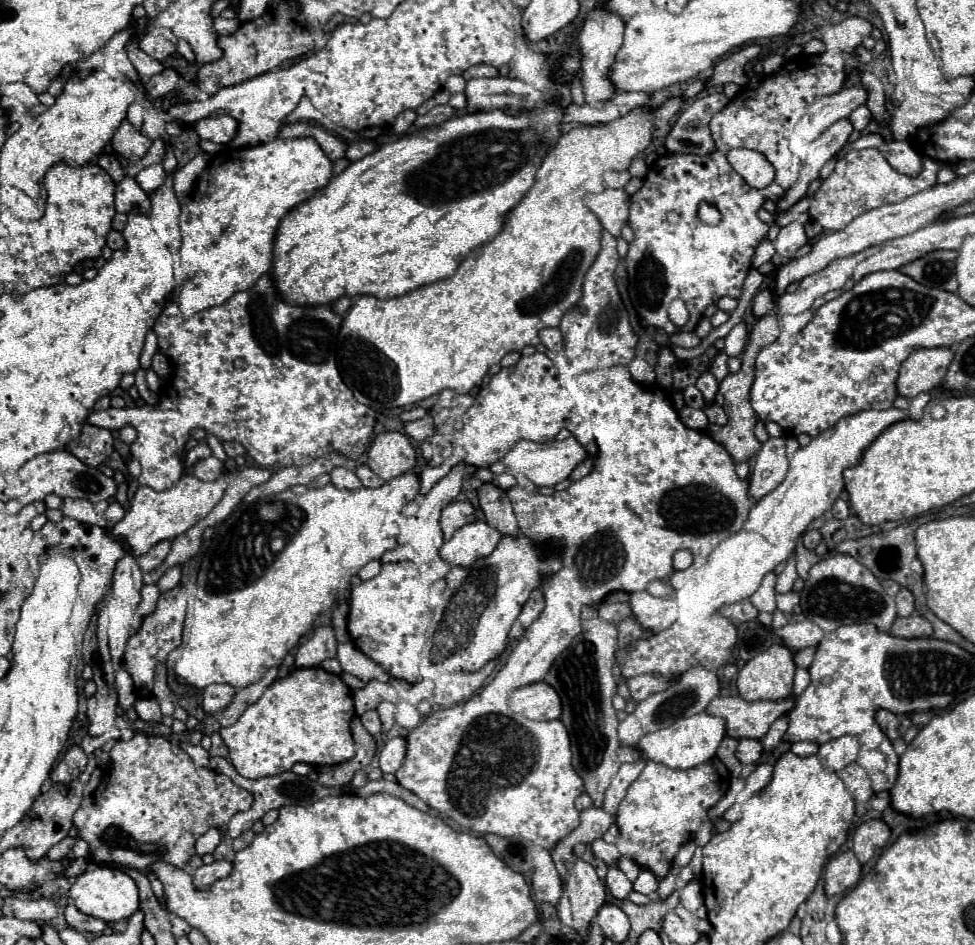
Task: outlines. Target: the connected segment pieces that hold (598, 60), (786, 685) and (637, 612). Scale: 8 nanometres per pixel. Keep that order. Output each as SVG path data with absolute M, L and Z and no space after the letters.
M595 10L589 12L585 24L579 30L579 48L581 48L581 80L583 80L583 90L585 90L585 100L587 104L603 104L615 94L615 84L609 78L609 68L615 62L617 50L623 46L623 30L625 22L617 14L607 14L607 10Z
M773 644L739 670L739 696L747 702L789 698L793 692L795 668L793 652L783 644Z
M635 592L629 598L633 618L655 634L669 628L677 620L677 608L673 598L655 598L647 592Z

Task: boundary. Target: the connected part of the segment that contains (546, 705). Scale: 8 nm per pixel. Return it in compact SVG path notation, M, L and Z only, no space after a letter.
M547 682L517 688L509 698L509 706L513 712L519 712L531 720L555 720L561 716L559 696L551 690L551 686L547 686Z

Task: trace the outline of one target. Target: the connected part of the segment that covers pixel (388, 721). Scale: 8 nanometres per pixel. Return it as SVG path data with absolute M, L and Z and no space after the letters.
M381 702L379 706L377 706L377 712L379 712L379 716L381 716L381 722L383 722L383 732L389 732L391 728L393 728L393 724L395 724L395 704L391 704L391 702Z

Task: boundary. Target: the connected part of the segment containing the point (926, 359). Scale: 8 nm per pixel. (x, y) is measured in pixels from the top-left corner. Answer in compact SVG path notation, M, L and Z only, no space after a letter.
M919 348L901 366L897 392L905 398L915 398L921 392L937 388L953 360L949 348Z

